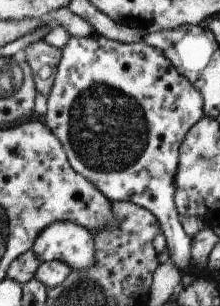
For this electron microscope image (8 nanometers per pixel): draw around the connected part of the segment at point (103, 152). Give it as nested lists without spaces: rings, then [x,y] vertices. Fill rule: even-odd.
[[[93,34],[89,37],[83,37],[83,39],[75,39],[70,37],[67,43],[61,48],[61,59],[56,67],[55,79],[53,85],[49,90],[47,97],[47,109],[42,117],[41,121],[45,127],[49,129],[61,143],[63,151],[65,151],[66,162],[71,166],[71,169],[82,175],[90,184],[93,184],[101,195],[104,195],[109,201],[127,201],[146,209],[153,215],[157,225],[159,225],[159,231],[165,239],[165,245],[167,251],[169,251],[170,262],[183,274],[192,269],[190,237],[185,235],[182,225],[180,223],[181,217],[176,211],[176,207],[173,201],[174,194],[174,181],[175,173],[177,173],[177,164],[179,163],[179,147],[181,147],[181,141],[185,139],[185,133],[201,119],[203,116],[203,101],[199,94],[199,91],[185,79],[182,75],[177,73],[172,63],[165,59],[165,55],[157,49],[153,49],[150,45],[143,41],[135,43],[119,43],[107,39],[105,36],[99,36]]]

